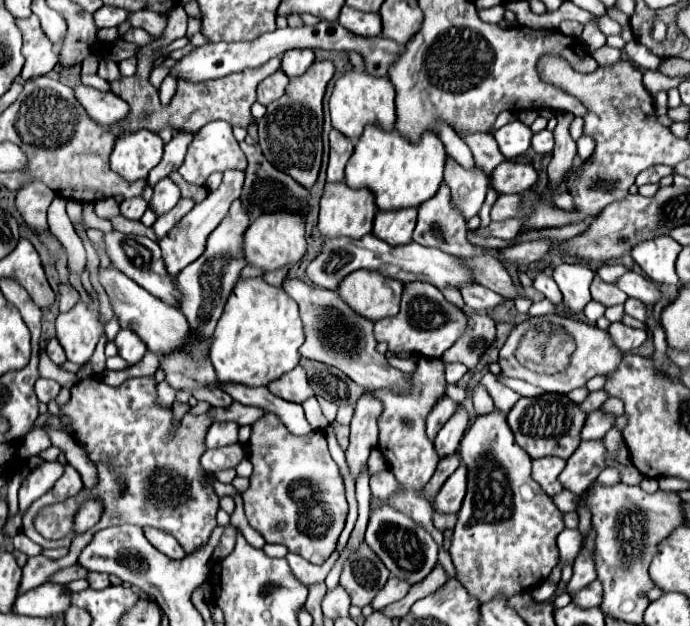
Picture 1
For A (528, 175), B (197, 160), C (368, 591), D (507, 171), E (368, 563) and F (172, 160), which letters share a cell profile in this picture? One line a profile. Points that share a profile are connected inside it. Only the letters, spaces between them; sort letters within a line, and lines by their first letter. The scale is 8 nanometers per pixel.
A D
B
C E
F

